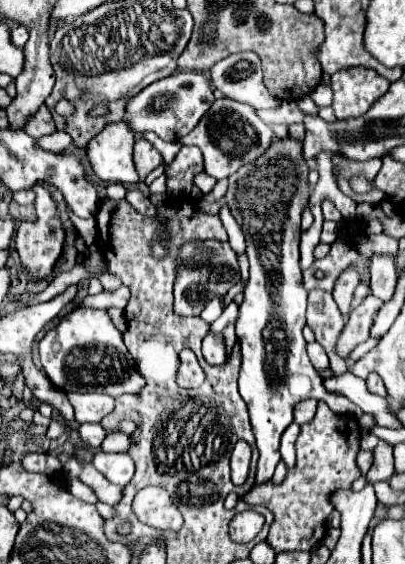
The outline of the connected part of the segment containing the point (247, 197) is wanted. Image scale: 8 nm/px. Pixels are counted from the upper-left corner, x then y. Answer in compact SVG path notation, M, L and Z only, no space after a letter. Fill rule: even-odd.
M274 140L272 148L250 164L244 164L228 178L226 202L244 228L246 252L250 258L250 282L244 288L244 302L236 322L236 336L242 348L238 388L248 406L252 432L260 450L254 484L272 478L280 462L280 436L292 424L294 404L306 398L324 400L334 412L356 416L364 414L356 404L324 390L320 374L308 360L302 328L306 326L306 296L300 270L300 214L310 198L308 164L302 158L302 144L296 140Z

